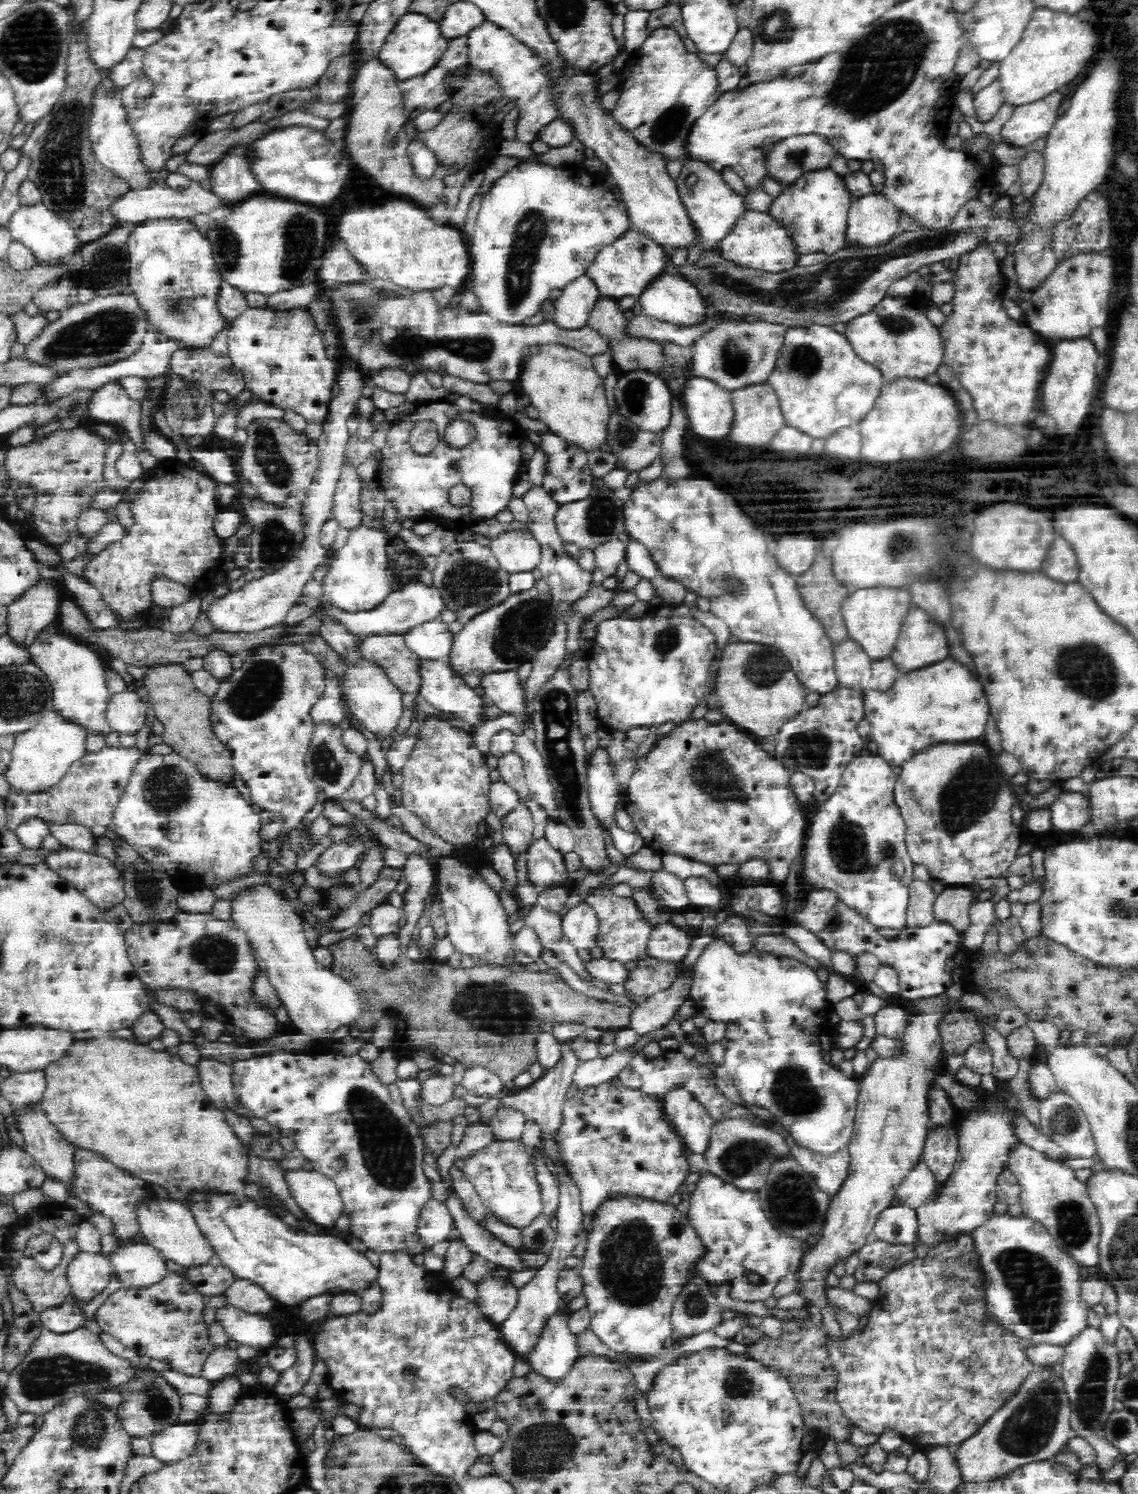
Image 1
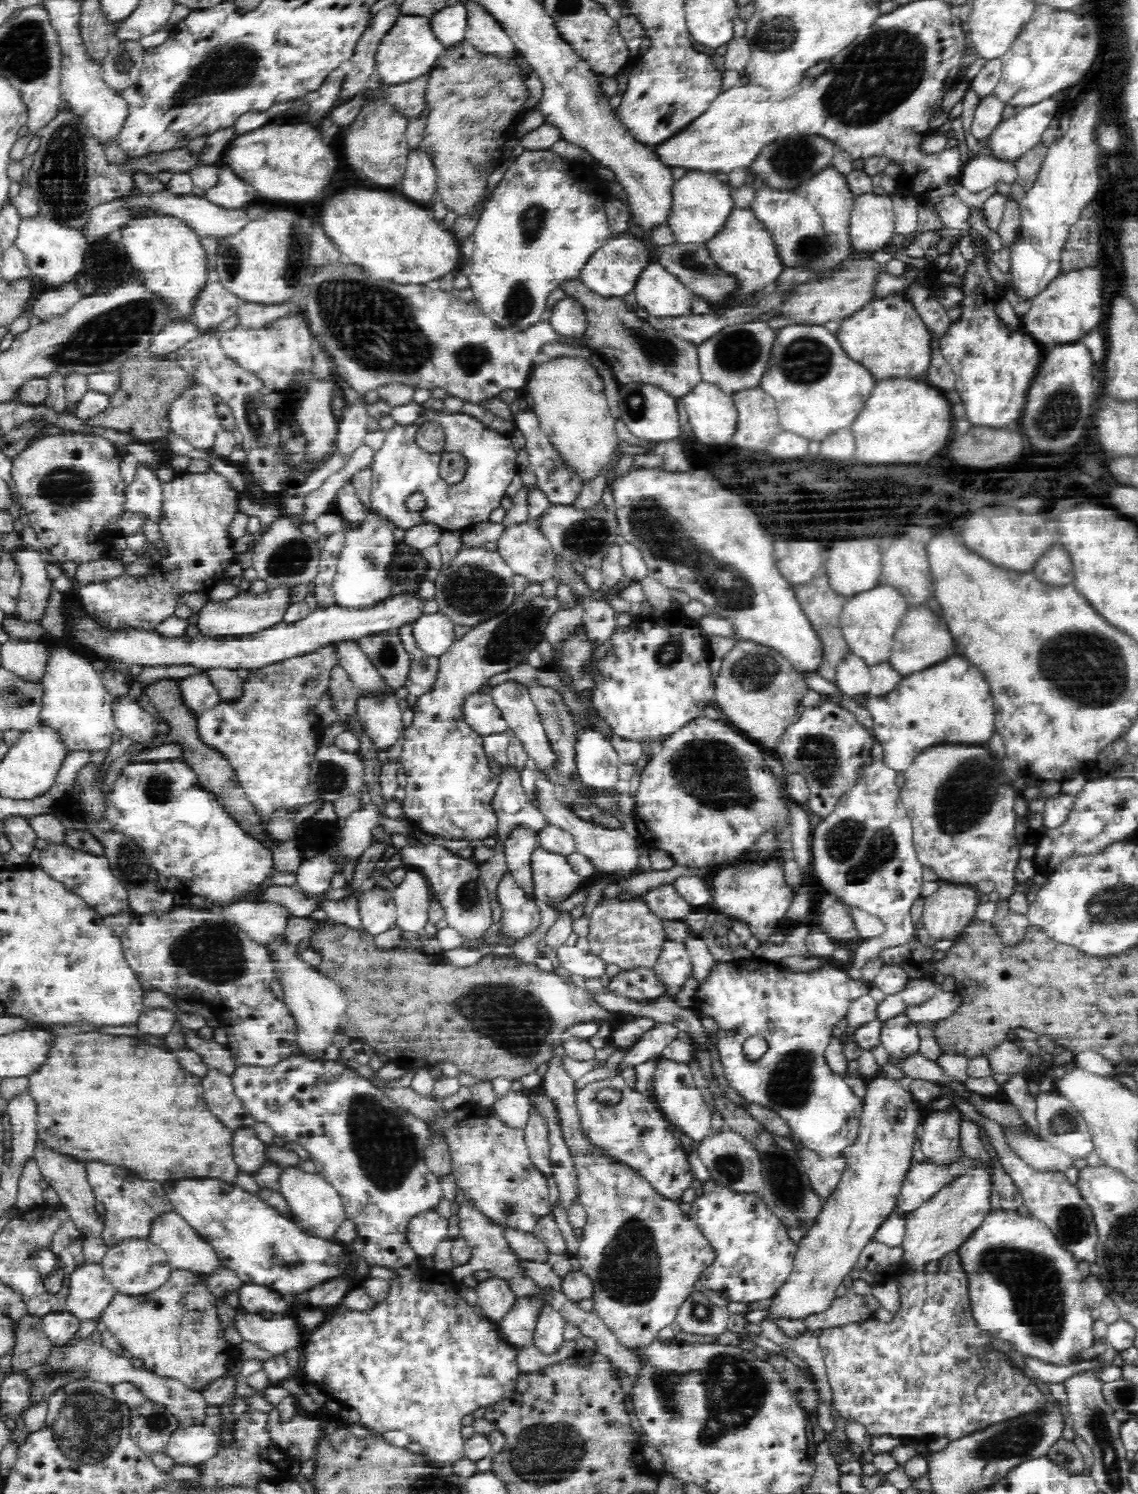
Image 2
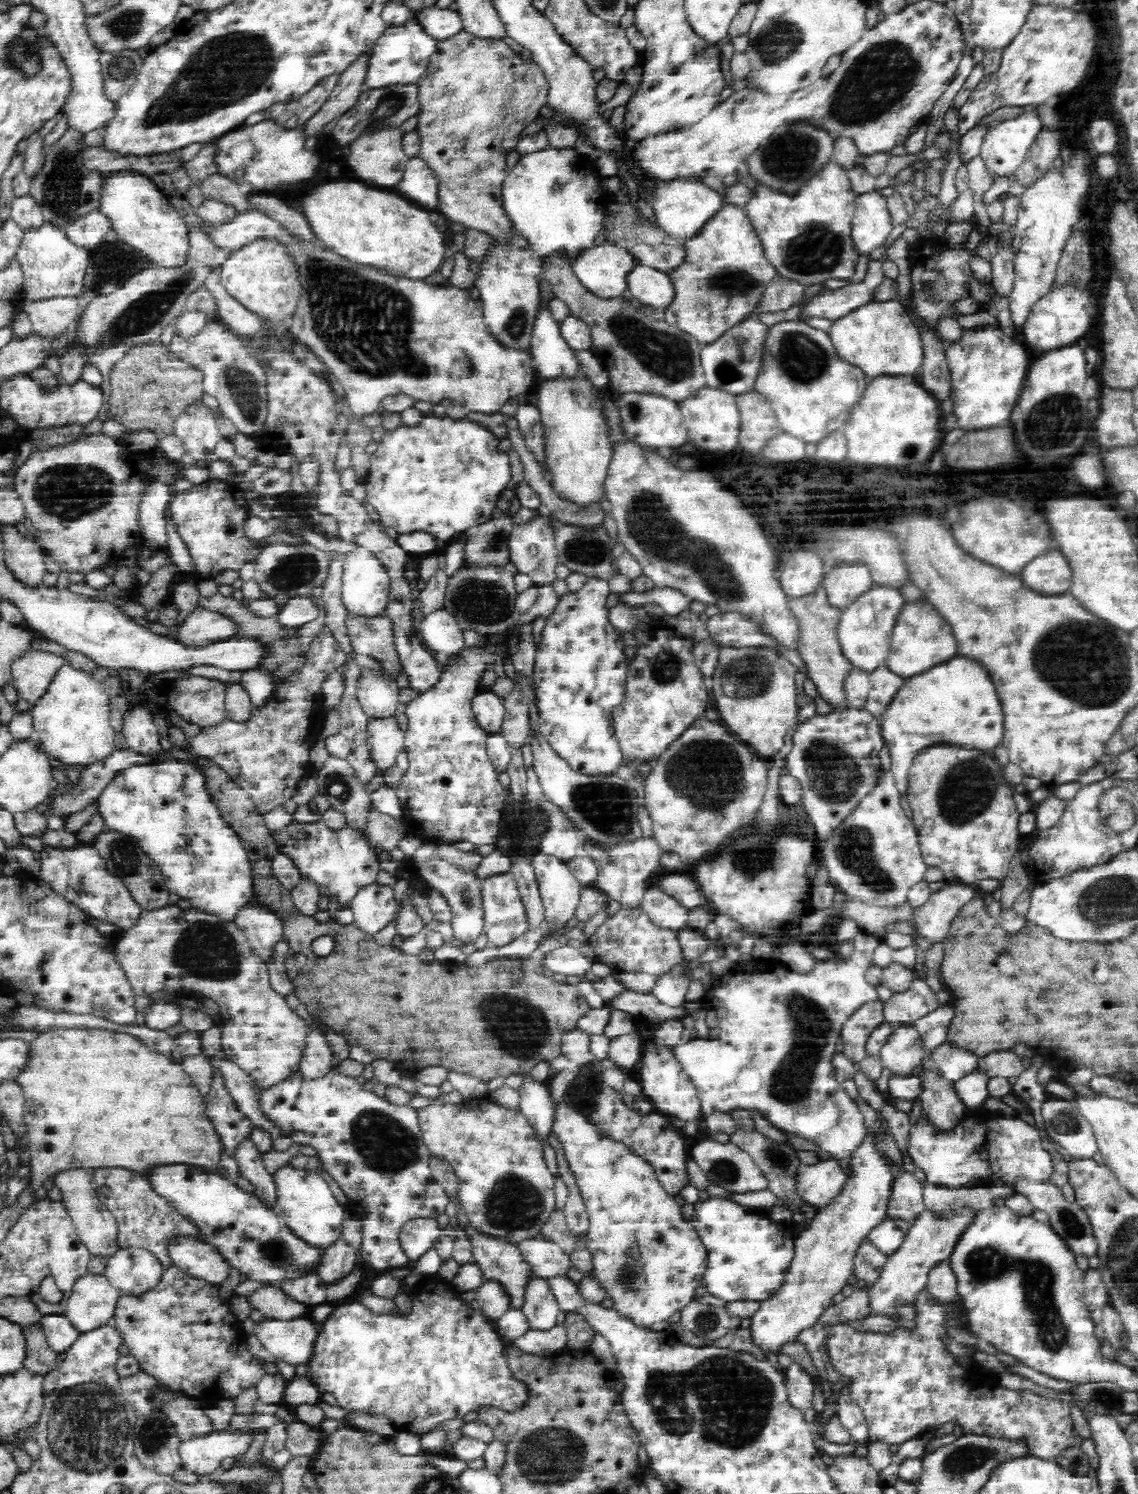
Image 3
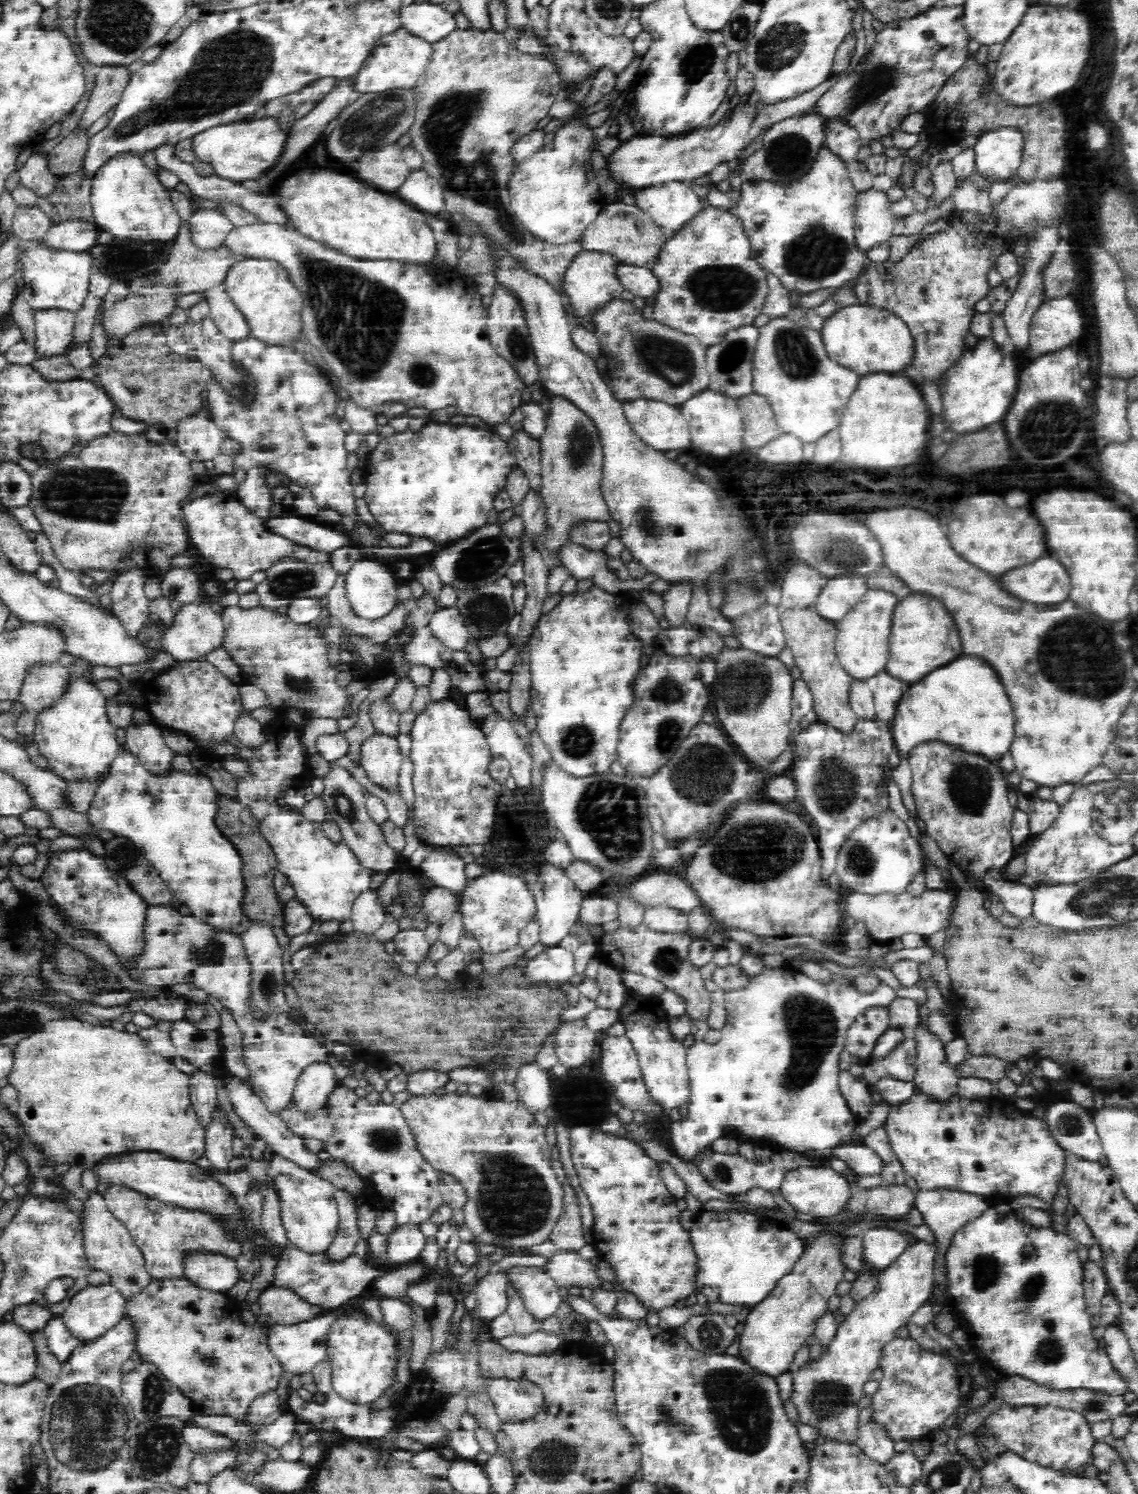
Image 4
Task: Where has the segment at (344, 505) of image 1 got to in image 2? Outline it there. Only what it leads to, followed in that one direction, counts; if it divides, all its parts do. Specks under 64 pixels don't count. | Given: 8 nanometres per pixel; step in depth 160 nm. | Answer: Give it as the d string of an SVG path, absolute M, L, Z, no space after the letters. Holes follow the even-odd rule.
M338 262L336 268L320 266L312 271L312 284L306 284L309 290L305 298L305 317L308 319L308 325L314 338L322 342L323 350L328 350L328 354L336 362L338 374L348 382L356 394L362 396L359 402L347 405L341 419L337 421L334 452L344 458L344 464L348 464L350 456L358 446L363 446L362 440L369 432L366 428L369 414L363 399L364 394L377 390L380 384L406 382L414 388L442 387L449 396L481 404L484 399L494 398L503 390L512 389L519 393L524 389L533 367L532 357L544 344L566 344L572 348L586 348L588 344L585 335L566 336L556 332L549 320L540 319L520 332L499 327L479 310L474 300L463 301L450 292L428 290L426 286L400 286L392 282L374 280L372 276L364 274L358 266L344 266Z

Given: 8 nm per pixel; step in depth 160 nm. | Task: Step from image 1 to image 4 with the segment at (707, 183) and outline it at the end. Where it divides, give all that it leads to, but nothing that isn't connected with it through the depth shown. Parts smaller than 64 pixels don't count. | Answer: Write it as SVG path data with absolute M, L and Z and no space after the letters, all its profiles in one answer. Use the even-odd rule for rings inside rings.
M669 182L650 186L632 194L636 205L667 231L682 230L706 208L704 199L687 182Z

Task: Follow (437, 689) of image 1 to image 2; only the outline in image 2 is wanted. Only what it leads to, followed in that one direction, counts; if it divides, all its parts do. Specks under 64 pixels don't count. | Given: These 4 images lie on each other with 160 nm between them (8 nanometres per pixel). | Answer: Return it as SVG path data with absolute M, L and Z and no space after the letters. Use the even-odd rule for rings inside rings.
M402 626L397 632L397 636L404 642L406 651L410 658L410 670L408 672L406 687L410 694L416 698L430 692L434 688L434 682L438 676L439 659L424 655L416 643L410 626ZM480 691L467 694L461 709L464 722L481 737L507 731L506 721L494 706L490 693Z

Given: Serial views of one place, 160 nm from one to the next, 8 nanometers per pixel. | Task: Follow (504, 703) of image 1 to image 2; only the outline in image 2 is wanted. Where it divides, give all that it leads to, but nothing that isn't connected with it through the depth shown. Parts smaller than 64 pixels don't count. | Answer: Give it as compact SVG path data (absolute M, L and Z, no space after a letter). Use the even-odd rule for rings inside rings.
M508 680L492 687L490 696L496 708L502 713L502 718L506 721L507 731L520 739L528 756L532 758L534 764L548 773L548 778L555 783L555 772L553 771L553 751L550 748L545 735L544 727L540 722L537 708L528 692L528 686L521 685L514 680Z

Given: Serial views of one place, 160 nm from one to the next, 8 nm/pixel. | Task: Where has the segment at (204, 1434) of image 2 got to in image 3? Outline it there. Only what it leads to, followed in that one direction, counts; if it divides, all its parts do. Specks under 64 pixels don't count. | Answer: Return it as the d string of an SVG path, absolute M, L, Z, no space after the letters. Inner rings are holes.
M214 1430L204 1436L181 1440L178 1452L182 1467L202 1478L214 1470L221 1470L221 1461L237 1459L246 1453L257 1430Z

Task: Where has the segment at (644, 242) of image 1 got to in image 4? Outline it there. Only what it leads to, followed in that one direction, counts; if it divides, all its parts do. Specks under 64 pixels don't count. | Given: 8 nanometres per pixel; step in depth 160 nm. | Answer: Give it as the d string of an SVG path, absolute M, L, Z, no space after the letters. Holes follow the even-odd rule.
M583 250L572 260L572 264L568 266L564 276L566 295L570 307L576 313L578 318L586 318L596 312L596 308L605 305L612 299L621 298L620 294L624 291L624 287L618 279L617 270L620 262L614 256L607 252L596 252Z

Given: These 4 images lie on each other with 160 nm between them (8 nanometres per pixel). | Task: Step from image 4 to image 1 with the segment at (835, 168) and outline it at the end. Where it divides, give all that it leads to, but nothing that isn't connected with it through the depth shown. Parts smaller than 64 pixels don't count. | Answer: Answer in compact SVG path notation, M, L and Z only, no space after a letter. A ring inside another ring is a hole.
M828 168L806 172L793 183L785 186L784 190L772 200L768 212L774 215L776 220L781 221L784 228L789 229L790 236L794 239L800 254L824 251L827 255L831 255L842 247L848 246L845 240L847 216L853 201L854 197L850 194L849 189L846 188L842 177Z

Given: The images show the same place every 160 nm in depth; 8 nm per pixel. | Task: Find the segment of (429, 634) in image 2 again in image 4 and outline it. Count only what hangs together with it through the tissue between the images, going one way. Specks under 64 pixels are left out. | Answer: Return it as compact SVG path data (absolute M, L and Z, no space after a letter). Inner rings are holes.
M442 607L432 614L427 627L432 636L449 650L464 651L468 644L468 629L455 607Z

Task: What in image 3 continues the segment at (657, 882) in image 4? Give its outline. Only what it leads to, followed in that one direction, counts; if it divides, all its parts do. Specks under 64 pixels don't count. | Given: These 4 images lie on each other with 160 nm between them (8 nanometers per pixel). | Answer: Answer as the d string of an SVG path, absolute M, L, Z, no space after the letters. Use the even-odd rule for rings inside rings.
M670 874L660 880L660 887L668 895L678 899L686 908L693 909L698 906L708 906L709 900L700 890L696 879L686 876L686 874Z

